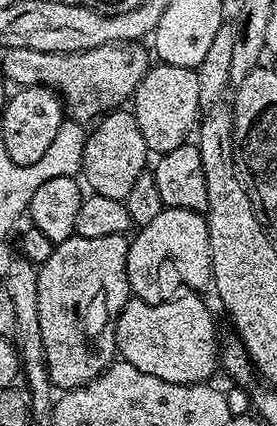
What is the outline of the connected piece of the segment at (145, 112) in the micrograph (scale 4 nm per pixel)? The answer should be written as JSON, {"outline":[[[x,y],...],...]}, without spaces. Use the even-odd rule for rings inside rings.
{"outline":[[[154,64],[143,75],[131,98],[131,112],[150,154],[175,151],[186,144],[199,121],[199,79],[196,69]],[[190,132],[190,133],[189,133]]]}

